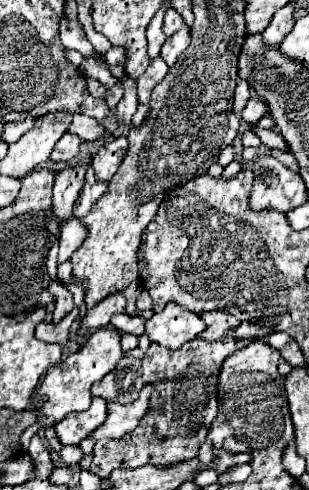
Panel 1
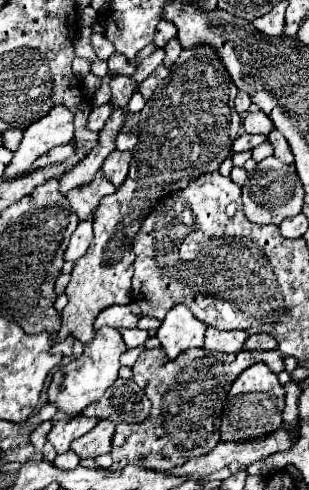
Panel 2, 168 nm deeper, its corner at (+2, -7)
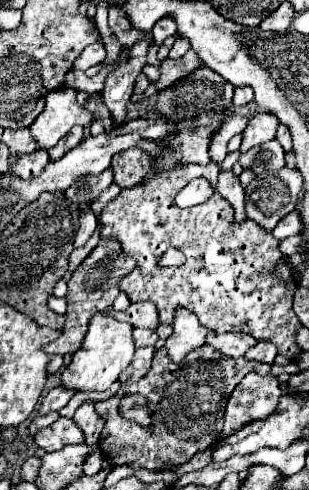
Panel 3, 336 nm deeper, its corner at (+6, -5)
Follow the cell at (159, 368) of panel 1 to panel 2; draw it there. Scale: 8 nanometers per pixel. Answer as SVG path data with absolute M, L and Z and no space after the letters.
M162 347L144 351L132 367L132 381L140 385L152 401L152 413L138 425L116 425L112 437L112 469L120 471L128 463L138 463L156 471L184 465L192 457L210 453L220 441L220 423L226 395L234 379L254 363L266 363L270 371L284 371L284 357L274 351L240 351L234 355L190 349L170 361Z

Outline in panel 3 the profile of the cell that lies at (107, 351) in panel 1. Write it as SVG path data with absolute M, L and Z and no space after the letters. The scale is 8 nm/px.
M96 313L90 319L82 347L72 355L72 363L62 371L60 387L74 391L106 391L118 379L118 375L128 367L134 349L136 347L132 341L132 327L128 323Z

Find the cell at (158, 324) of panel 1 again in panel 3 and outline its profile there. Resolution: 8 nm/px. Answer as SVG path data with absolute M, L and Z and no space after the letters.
M184 307L176 309L174 321L172 321L172 335L166 339L166 349L170 359L176 363L182 361L186 353L204 345L208 333L210 331L198 323L194 313L190 313Z

